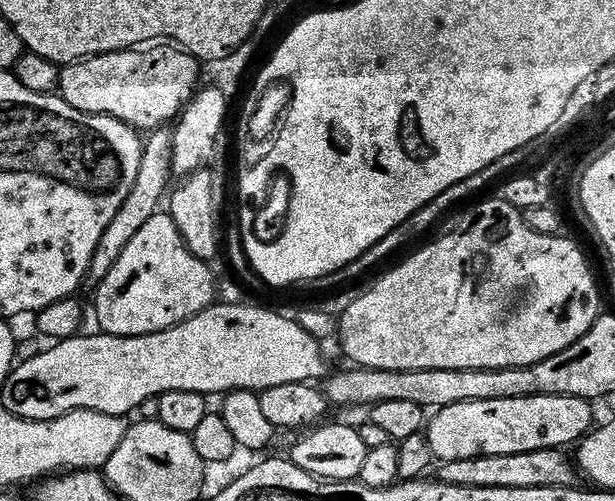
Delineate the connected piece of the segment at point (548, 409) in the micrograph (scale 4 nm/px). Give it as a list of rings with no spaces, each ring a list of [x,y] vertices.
[[[522,396],[521,398],[485,398],[477,402],[453,402],[430,413],[425,424],[427,444],[436,461],[456,460],[470,456],[489,454],[517,454],[525,450],[541,450],[556,446],[574,445],[593,427],[591,421],[592,401],[576,396]]]

